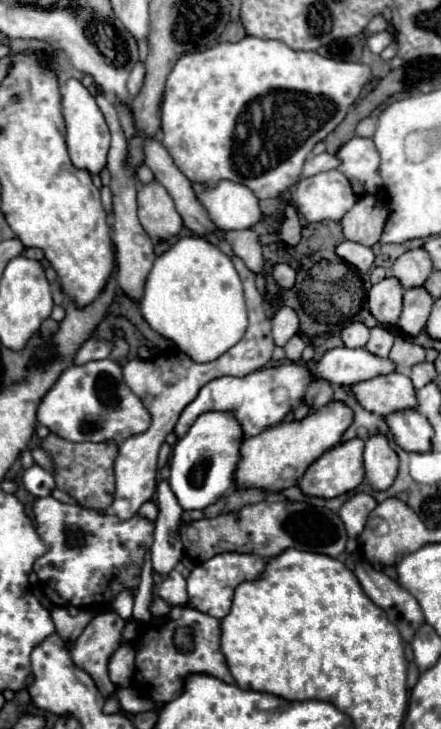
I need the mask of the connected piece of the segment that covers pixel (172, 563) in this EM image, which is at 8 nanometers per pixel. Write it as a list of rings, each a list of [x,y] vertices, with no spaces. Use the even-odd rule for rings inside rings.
[[[161,480],[157,486],[157,506],[159,516],[155,520],[155,540],[151,546],[151,560],[153,570],[159,574],[169,574],[183,558],[183,546],[177,534],[181,524],[183,508],[179,506],[169,480]]]

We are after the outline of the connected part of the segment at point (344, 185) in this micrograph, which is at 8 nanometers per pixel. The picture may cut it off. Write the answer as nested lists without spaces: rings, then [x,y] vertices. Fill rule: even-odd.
[[[339,170],[299,180],[293,194],[293,204],[307,222],[321,222],[327,218],[339,222],[355,202],[357,196]]]

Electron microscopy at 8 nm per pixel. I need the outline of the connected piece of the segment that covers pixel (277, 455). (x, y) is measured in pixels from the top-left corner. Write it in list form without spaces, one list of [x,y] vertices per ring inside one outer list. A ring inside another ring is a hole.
[[[329,402],[327,406],[307,414],[299,422],[279,422],[265,428],[261,434],[243,440],[241,462],[237,466],[237,486],[259,486],[271,492],[283,490],[285,486],[297,484],[309,464],[313,464],[325,450],[339,444],[343,432],[353,422],[353,410],[343,402]]]

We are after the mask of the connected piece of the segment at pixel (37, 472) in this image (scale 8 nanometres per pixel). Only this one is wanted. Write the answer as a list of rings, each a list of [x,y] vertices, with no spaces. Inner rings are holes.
[[[31,466],[25,470],[23,474],[23,486],[37,498],[43,498],[43,496],[49,496],[55,488],[55,480],[53,480],[53,474],[43,470],[41,466]]]

